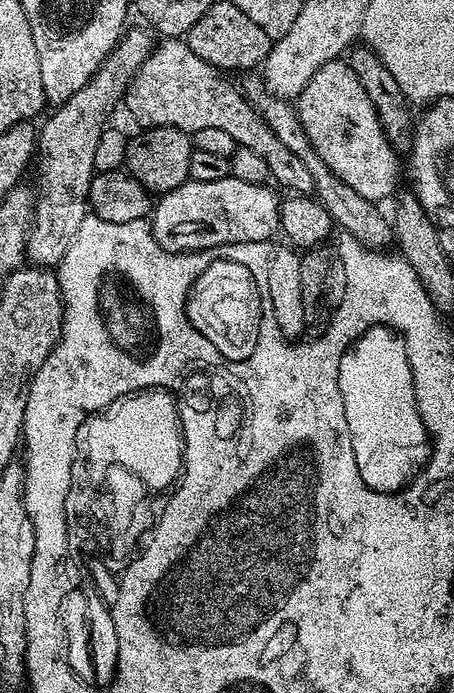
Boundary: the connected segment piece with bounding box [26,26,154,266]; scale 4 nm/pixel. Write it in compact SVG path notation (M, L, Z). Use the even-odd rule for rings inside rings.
M129 27L116 43L116 49L104 59L93 80L74 98L59 105L56 112L38 128L38 164L40 160L40 185L35 185L36 207L32 209L32 227L28 230L26 256L33 265L55 266L70 250L82 218L89 215L88 191L96 172L94 150L98 147L98 138L106 127L104 112L119 105L124 99L132 76L146 62L154 47L154 32L151 27Z

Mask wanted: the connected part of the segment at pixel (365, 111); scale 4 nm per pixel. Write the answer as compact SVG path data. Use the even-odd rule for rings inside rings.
M337 58L331 60L326 66L322 66L318 70L318 74L314 74L314 78L310 78L310 82L306 82L294 107L310 138L312 149L320 155L322 162L326 162L326 166L330 166L330 170L335 176L342 178L342 182L346 182L346 186L358 190L358 194L362 194L362 198L373 202L384 202L388 195L391 197L397 191L397 149L393 148L391 142L388 141L388 135L384 133L384 127L380 125L380 118L366 94L366 90L358 82L351 63Z

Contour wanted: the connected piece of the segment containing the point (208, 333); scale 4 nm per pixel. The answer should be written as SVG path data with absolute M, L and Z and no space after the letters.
M224 256L206 265L201 272L199 269L188 290L188 300L182 312L188 317L188 322L196 327L198 334L208 340L217 357L245 360L254 354L254 346L258 346L258 330L265 307L261 281L240 268L238 261Z

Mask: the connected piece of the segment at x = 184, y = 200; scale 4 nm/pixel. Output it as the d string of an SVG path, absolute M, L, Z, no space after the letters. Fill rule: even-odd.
M231 174L220 181L212 182L188 179L181 188L163 193L155 201L150 213L150 230L157 242L173 254L197 254L196 252L202 251L203 248L216 248L219 244L264 244L272 235L280 232L281 201L276 198L275 191L277 192L277 189L268 184L242 182Z

